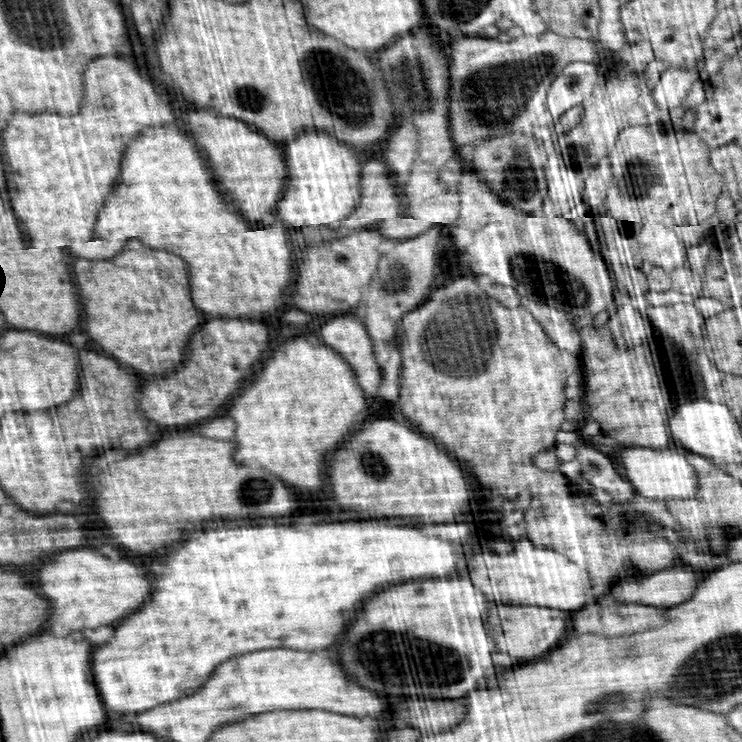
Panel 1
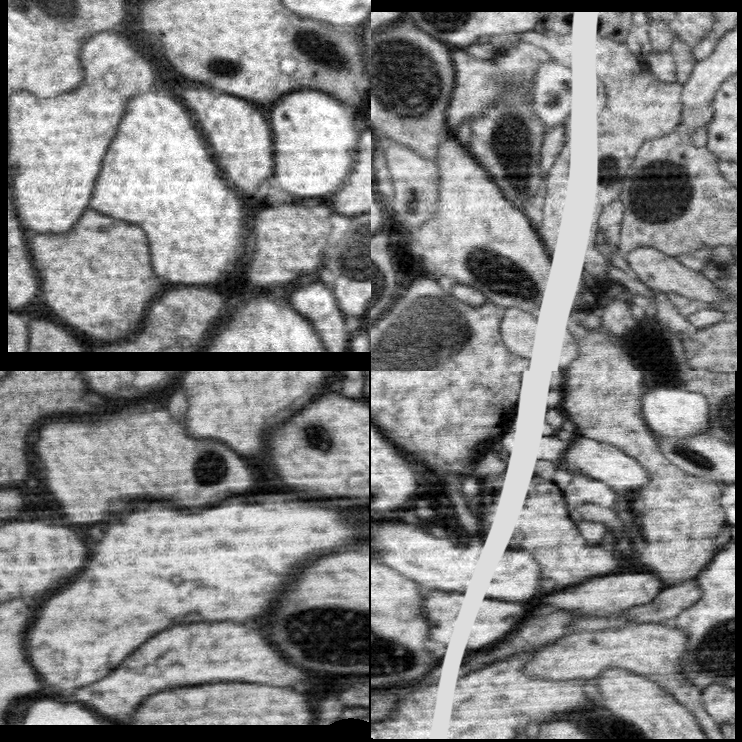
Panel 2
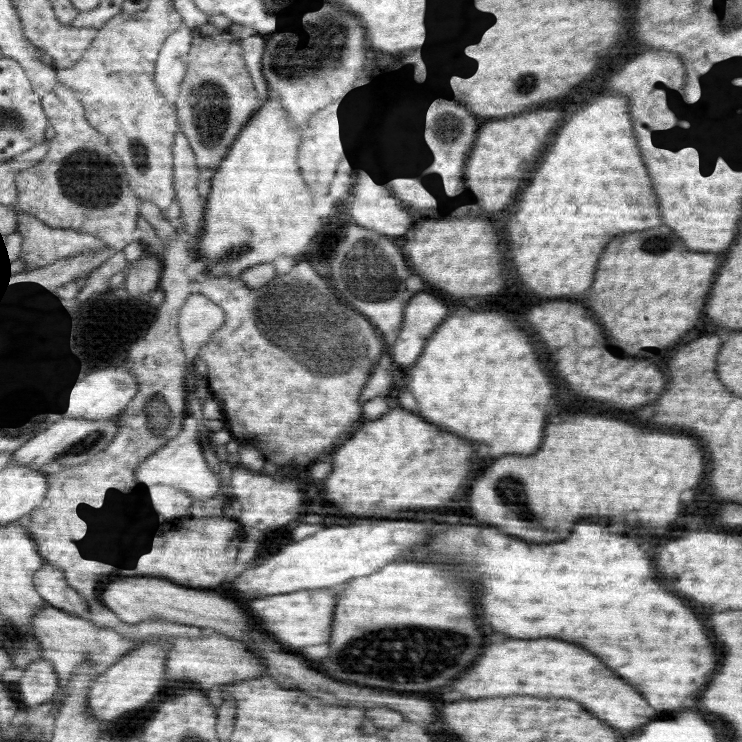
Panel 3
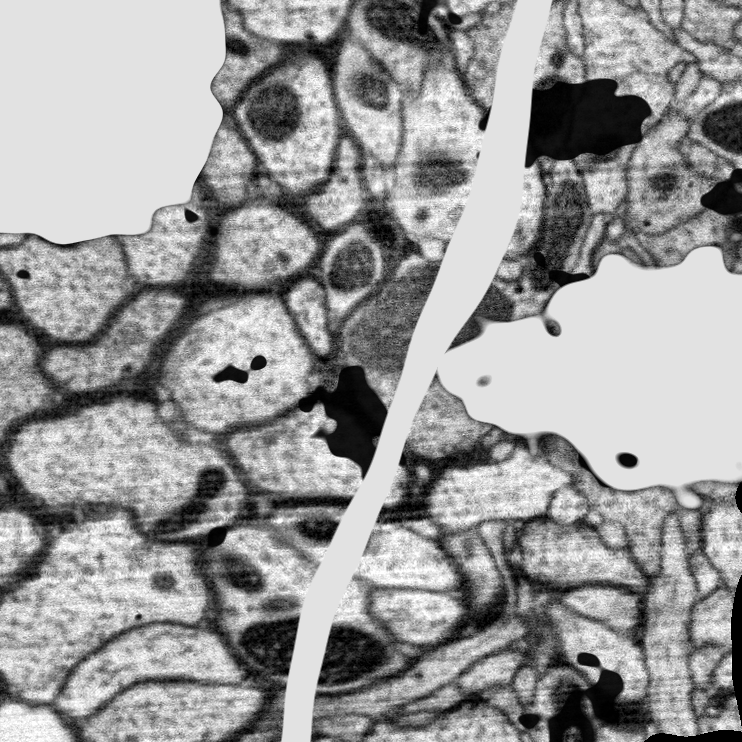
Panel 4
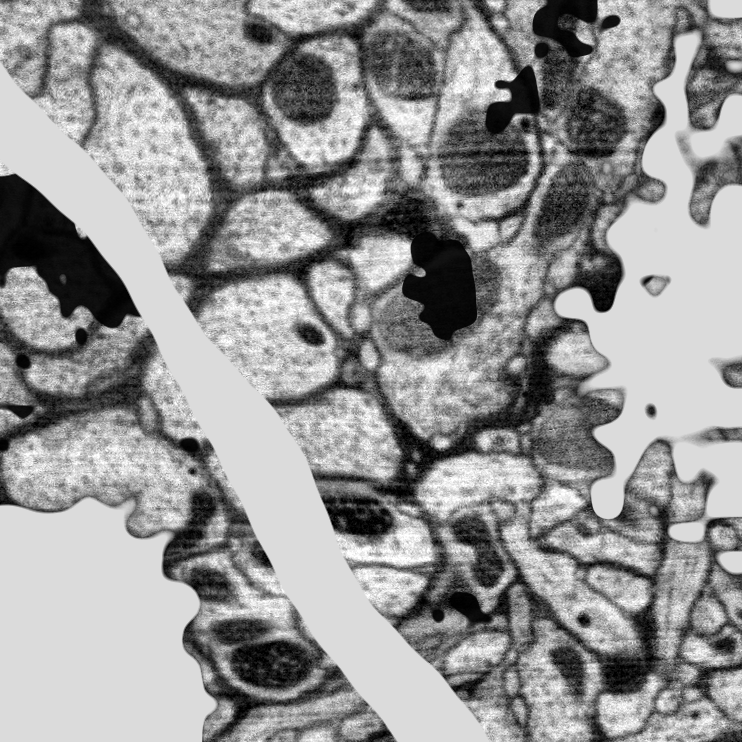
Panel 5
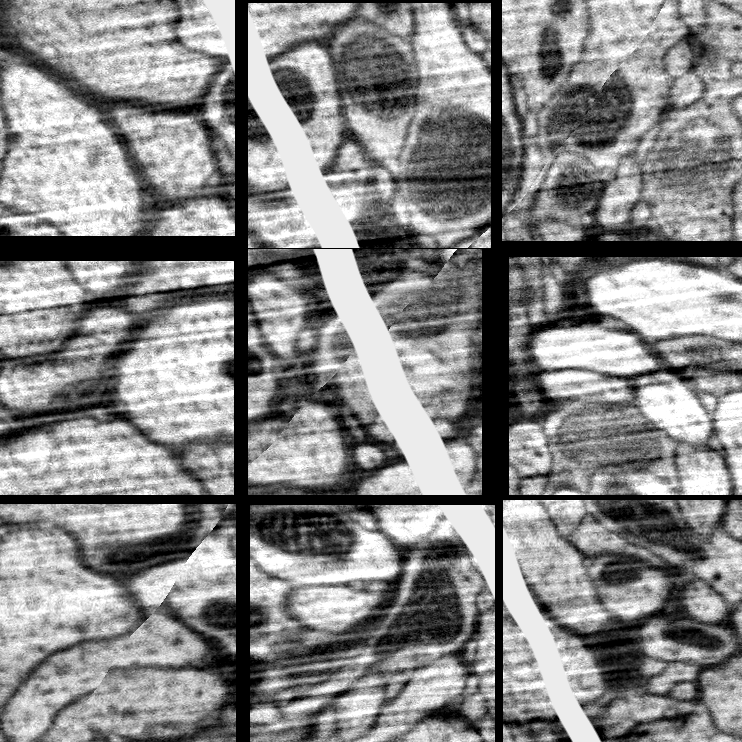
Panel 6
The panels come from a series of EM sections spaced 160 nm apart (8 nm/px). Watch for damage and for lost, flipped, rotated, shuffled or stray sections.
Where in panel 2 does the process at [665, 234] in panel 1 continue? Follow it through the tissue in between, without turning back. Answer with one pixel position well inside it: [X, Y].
[661, 273]

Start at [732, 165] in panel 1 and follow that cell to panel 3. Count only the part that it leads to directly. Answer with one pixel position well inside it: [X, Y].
[0, 179]

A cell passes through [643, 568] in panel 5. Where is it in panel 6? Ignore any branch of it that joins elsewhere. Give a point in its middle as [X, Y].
[592, 537]

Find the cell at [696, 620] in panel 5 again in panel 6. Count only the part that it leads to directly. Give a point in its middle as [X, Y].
[703, 603]

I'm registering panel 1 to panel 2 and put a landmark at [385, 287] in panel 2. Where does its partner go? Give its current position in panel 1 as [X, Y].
[421, 278]

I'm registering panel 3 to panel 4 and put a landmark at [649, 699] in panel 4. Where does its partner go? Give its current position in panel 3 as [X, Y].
[107, 694]

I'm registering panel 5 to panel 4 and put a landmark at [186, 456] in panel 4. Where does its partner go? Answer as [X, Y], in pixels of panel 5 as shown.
[181, 482]

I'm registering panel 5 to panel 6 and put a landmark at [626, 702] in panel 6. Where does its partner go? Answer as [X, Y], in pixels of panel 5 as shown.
[622, 696]

